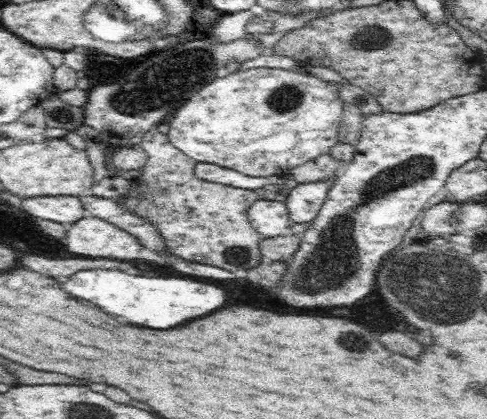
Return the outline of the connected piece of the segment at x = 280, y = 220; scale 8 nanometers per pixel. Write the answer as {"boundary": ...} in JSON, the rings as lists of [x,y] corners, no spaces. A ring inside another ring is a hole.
{"boundary":[[[258,200],[248,208],[247,218],[254,230],[263,237],[276,237],[290,233],[292,223],[286,208],[279,201]]]}

